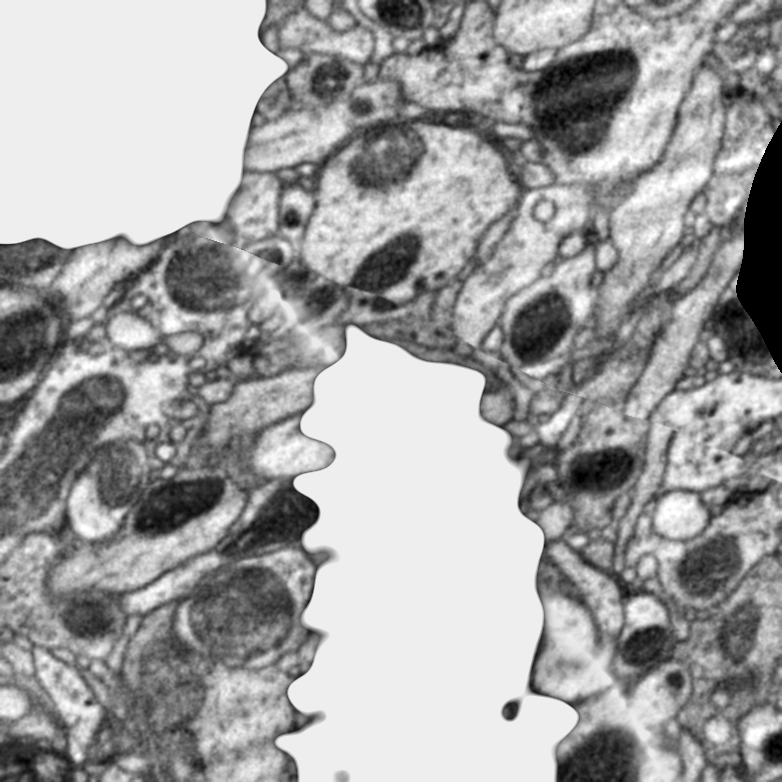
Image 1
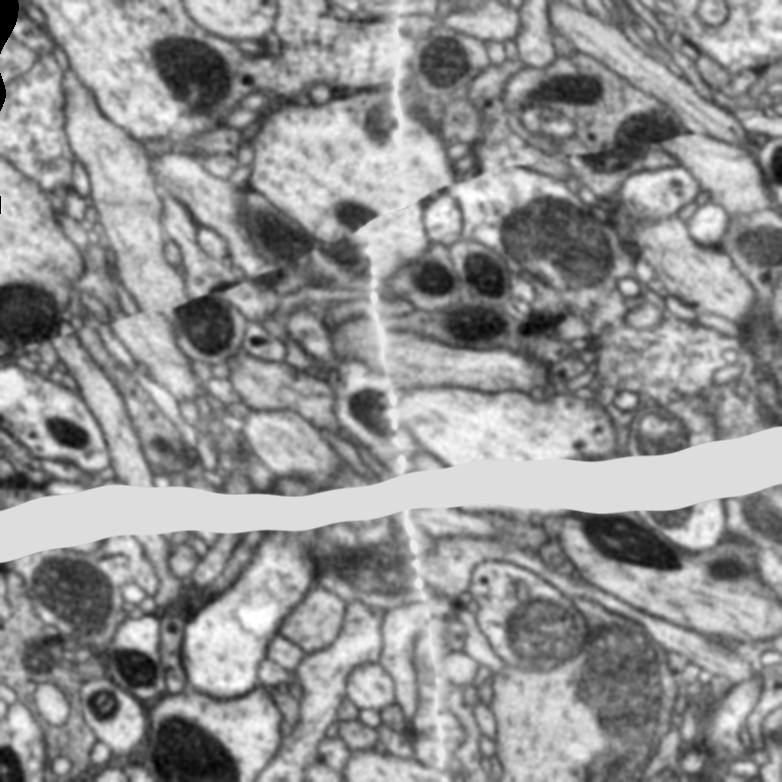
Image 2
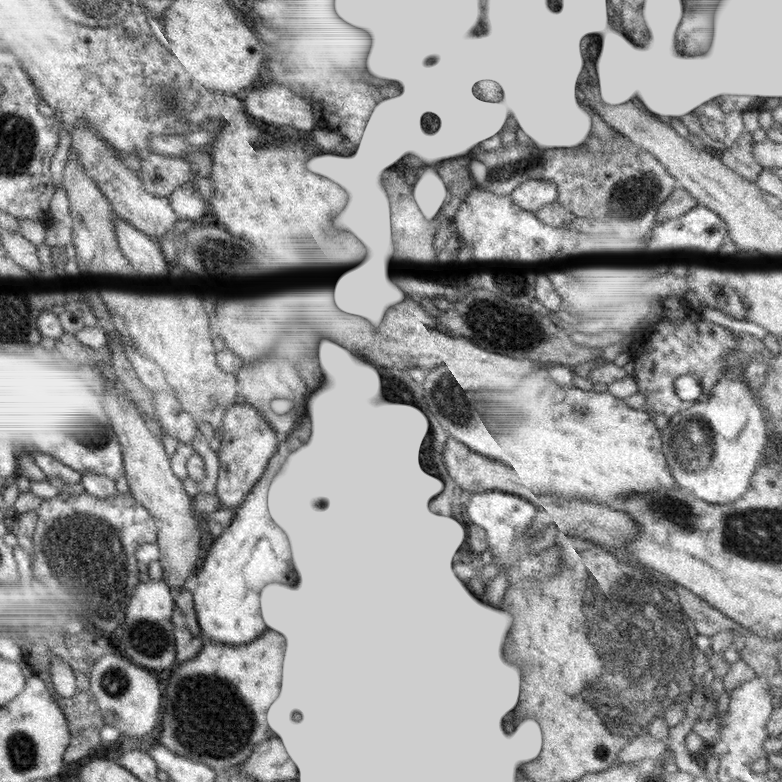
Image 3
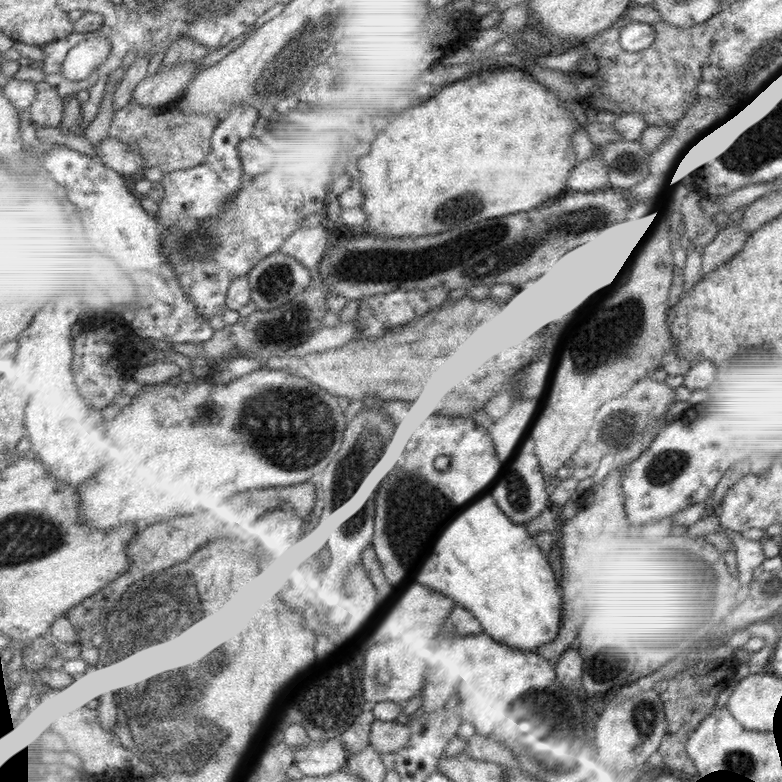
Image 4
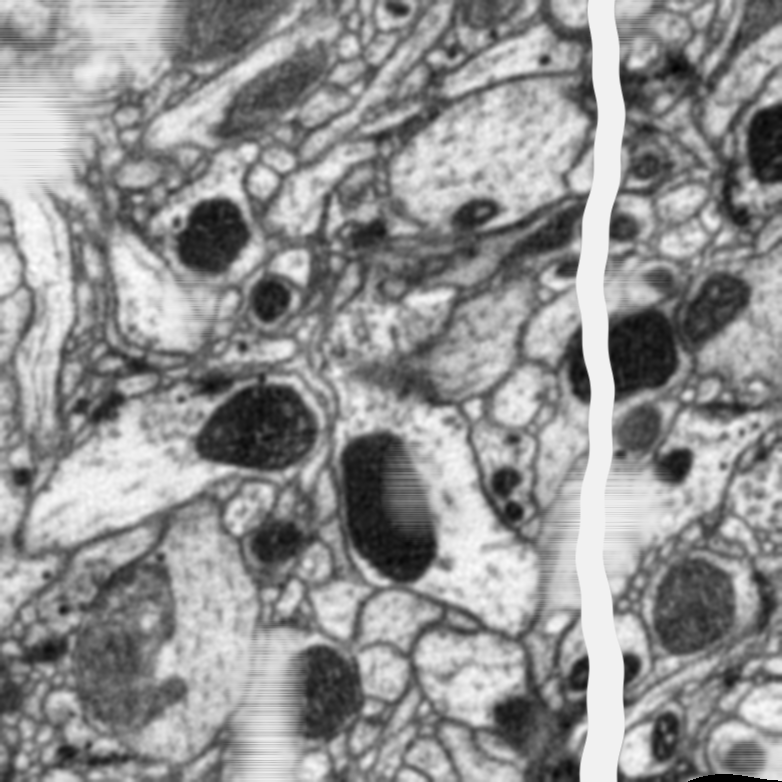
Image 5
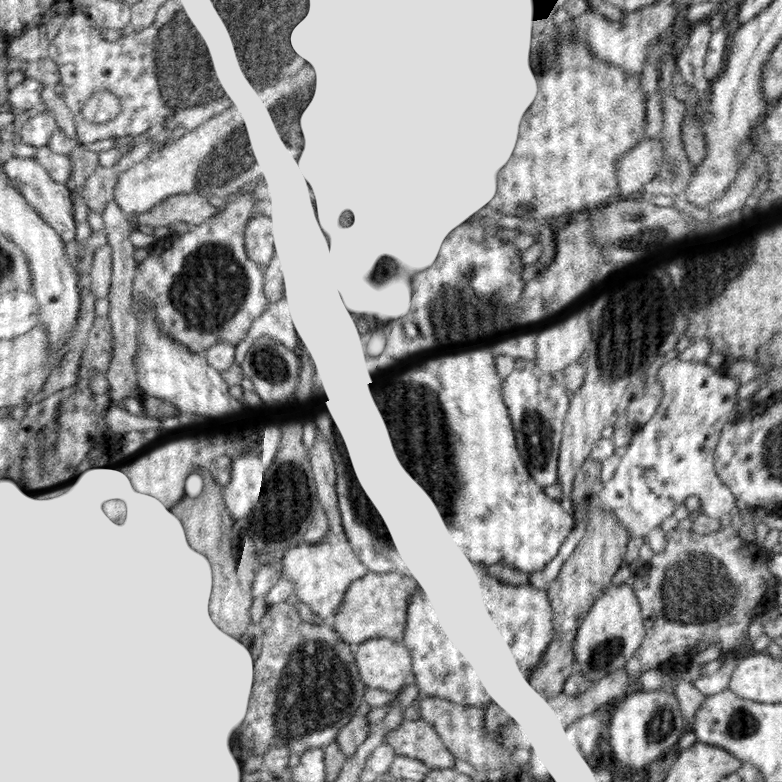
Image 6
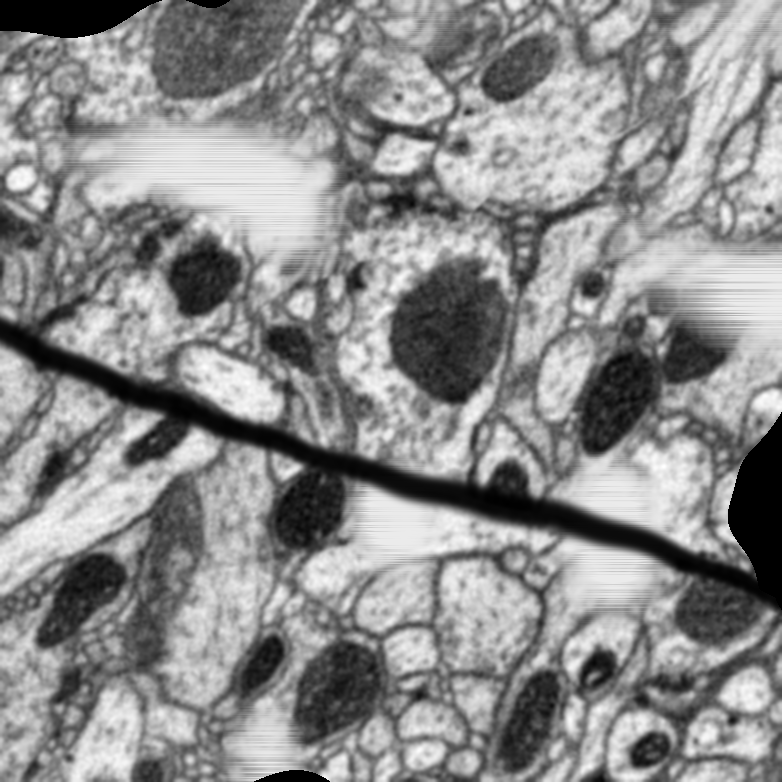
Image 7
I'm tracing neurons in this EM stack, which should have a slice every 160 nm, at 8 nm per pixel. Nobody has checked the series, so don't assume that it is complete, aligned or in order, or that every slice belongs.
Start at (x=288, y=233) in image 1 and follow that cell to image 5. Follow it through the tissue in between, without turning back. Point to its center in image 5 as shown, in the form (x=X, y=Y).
(x=294, y=264)

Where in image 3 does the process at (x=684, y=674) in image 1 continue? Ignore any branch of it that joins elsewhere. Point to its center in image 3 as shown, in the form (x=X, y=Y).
(x=130, y=699)

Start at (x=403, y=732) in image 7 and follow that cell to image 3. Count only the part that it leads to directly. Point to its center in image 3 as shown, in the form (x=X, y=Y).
(x=280, y=760)

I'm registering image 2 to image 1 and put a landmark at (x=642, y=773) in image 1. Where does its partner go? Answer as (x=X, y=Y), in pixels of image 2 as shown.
(x=145, y=777)

